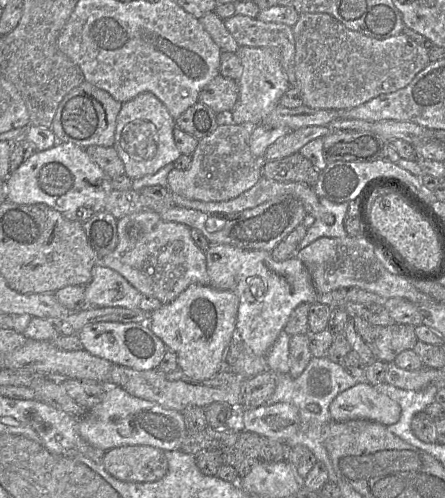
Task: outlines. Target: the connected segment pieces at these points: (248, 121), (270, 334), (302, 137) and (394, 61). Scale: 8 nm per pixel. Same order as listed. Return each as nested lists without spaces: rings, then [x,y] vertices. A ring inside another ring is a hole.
[[[240,46],[235,53],[243,66],[238,80],[239,98],[228,114],[232,123],[256,126],[278,105],[283,94],[291,87],[283,71],[280,55],[271,48]]]
[[[228,244],[210,245],[205,257],[210,285],[219,290],[231,291],[239,298],[236,335],[258,356],[266,356],[298,305],[311,305],[317,301],[318,293],[311,275],[296,257],[276,261],[271,252],[243,250]]]
[[[309,126],[290,131],[266,150],[263,162],[278,160],[298,153],[311,140],[324,138],[330,133],[331,130],[327,126]]]
[[[305,13],[292,27],[295,73],[303,105],[312,109],[349,109],[381,94],[406,87],[429,63],[428,50],[404,33],[375,39],[346,28],[326,13]]]

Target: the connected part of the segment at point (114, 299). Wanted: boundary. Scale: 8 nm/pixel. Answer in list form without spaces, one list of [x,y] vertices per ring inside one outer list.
[[[97,262],[91,280],[85,285],[88,307],[138,308],[143,297],[121,274]]]

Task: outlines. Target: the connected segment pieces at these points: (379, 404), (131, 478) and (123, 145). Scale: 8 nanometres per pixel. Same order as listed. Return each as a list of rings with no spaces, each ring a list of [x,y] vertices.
[[[357,383],[339,393],[330,403],[329,413],[336,422],[367,419],[385,426],[398,422],[401,408],[369,383]]]
[[[128,445],[105,451],[105,470],[113,477],[128,482],[153,482],[168,470],[164,450],[149,445]]]
[[[143,92],[122,104],[119,112],[113,147],[131,179],[155,174],[162,167],[175,162],[182,154],[177,148],[173,132],[175,119],[166,106],[151,92]]]

